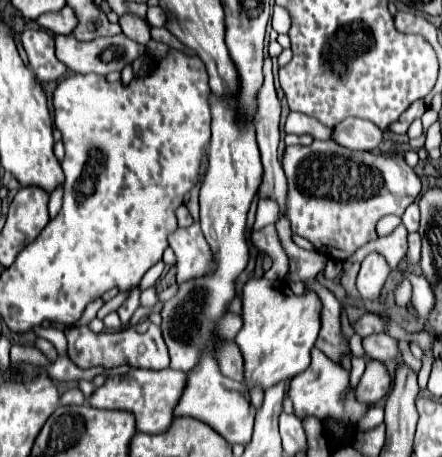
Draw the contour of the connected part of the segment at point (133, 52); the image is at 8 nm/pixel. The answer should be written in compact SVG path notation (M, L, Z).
M56 35L56 57L66 63L66 67L72 73L98 73L98 75L108 75L112 71L122 71L124 65L132 63L144 53L144 47L138 45L136 41L128 39L126 35L114 35L114 37L100 37L92 39L88 43L78 41L74 35Z

